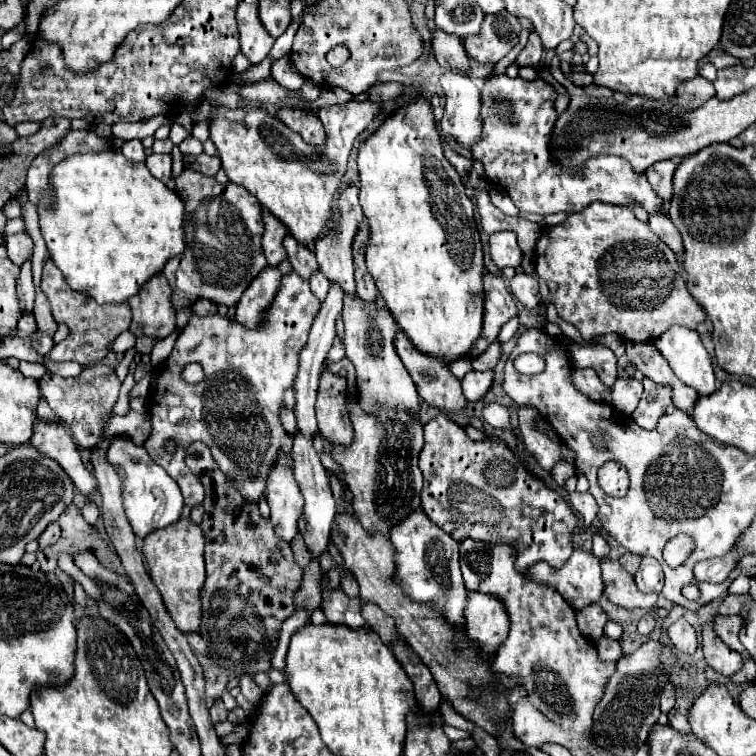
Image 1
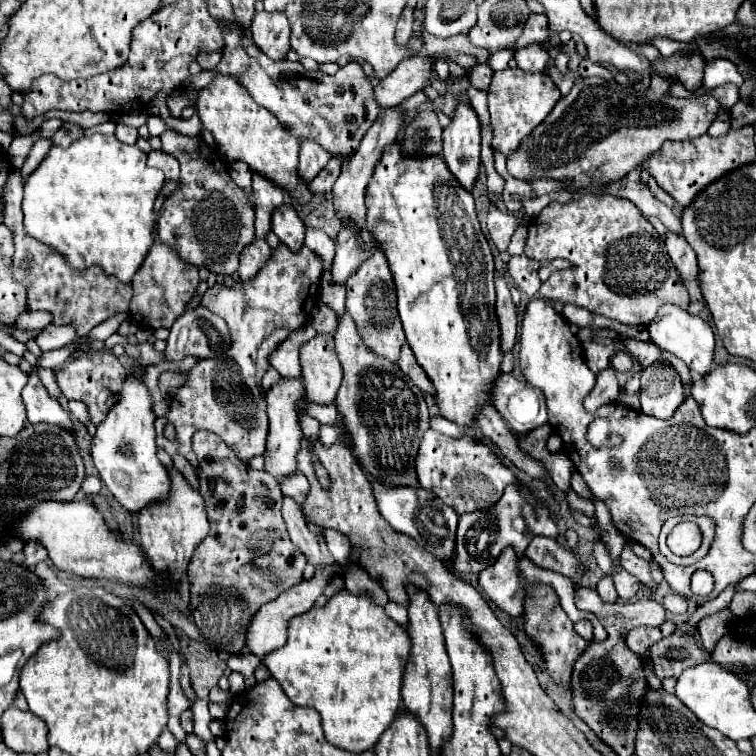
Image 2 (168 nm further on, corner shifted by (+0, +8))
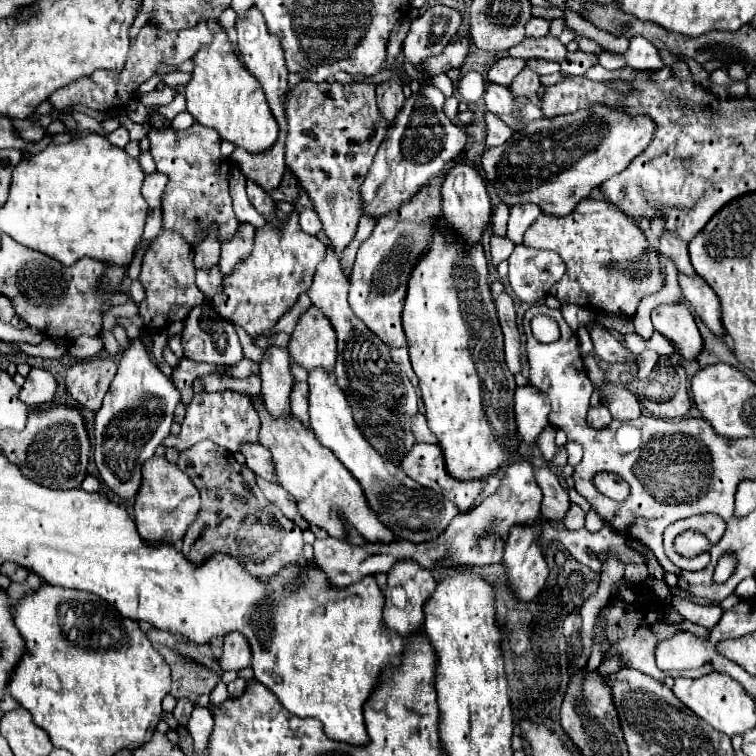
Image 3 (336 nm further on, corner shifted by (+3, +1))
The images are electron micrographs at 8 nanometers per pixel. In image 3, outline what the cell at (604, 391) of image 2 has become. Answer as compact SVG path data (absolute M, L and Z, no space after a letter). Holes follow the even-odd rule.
M596 404L588 410L588 424L592 428L606 428L610 424L610 420L612 420L612 416L610 416L608 408L602 404Z

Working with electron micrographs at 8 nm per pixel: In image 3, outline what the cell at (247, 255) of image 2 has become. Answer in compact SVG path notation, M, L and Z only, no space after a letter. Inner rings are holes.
M240 224L236 236L222 244L219 268L224 276L228 276L240 264L240 260L246 260L246 256L252 252L254 232L256 232L256 228L252 224Z

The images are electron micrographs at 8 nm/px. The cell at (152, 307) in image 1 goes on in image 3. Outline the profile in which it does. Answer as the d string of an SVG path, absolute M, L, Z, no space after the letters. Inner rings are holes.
M162 230L150 244L150 248L144 256L144 262L142 262L140 278L138 278L146 290L146 298L140 302L138 308L140 308L140 316L144 320L144 326L148 330L164 330L172 322L184 320L194 306L204 302L204 294L198 290L198 286L194 282L196 268L194 268L192 260L194 260L194 250L190 250L190 246L176 232ZM152 272L164 272L164 274L160 280L154 282Z

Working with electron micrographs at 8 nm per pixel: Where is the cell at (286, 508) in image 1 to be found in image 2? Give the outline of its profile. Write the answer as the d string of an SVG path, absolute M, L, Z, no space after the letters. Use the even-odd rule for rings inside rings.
M281 377L265 395L267 413L269 413L269 437L265 451L265 471L271 475L291 475L297 471L295 457L297 449L301 449L301 423L299 423L299 401L305 397L305 385L301 379L285 379Z

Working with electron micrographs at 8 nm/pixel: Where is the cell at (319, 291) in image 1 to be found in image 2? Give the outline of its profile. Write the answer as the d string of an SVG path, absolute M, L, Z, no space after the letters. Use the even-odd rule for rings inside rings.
M305 227L305 243L309 245L309 249L319 253L319 257L323 257L325 267L333 261L333 257L335 257L335 241L327 233L323 233L321 229Z

